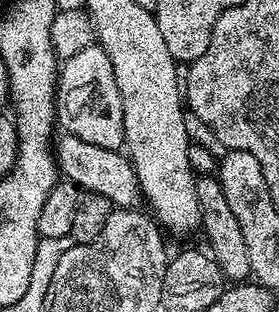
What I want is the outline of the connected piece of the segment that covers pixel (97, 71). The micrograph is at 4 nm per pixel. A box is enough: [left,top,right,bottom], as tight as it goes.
[55,43,123,148]

